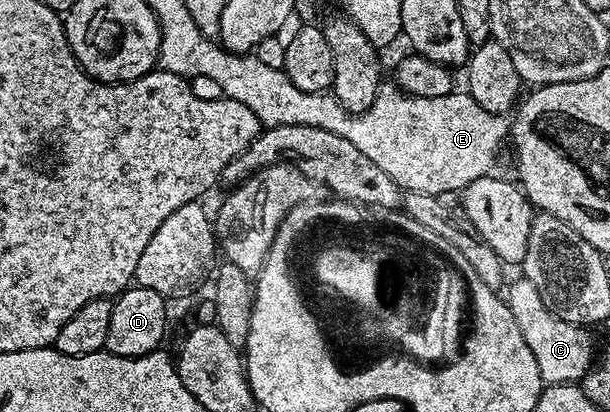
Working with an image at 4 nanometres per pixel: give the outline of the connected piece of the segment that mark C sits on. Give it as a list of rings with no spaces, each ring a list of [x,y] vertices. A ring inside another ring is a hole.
[[[526,276],[506,287],[505,301],[513,312],[513,320],[517,320],[517,328],[521,328],[521,336],[525,336],[525,344],[529,344],[529,352],[537,360],[537,368],[541,372],[544,383],[547,384],[575,384],[587,373],[591,362],[590,333],[580,327],[569,324],[565,320],[555,318],[553,312],[545,308],[539,299],[539,293]]]

